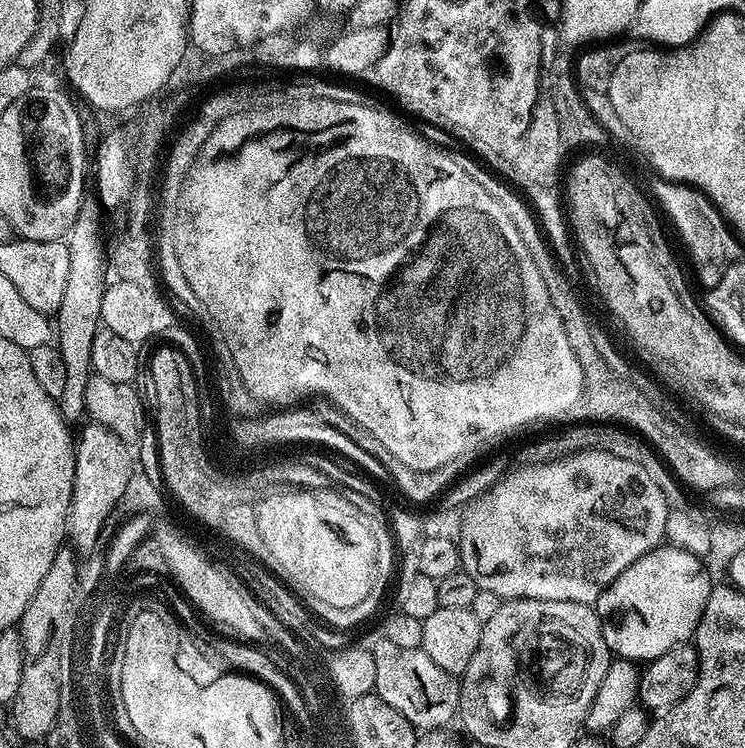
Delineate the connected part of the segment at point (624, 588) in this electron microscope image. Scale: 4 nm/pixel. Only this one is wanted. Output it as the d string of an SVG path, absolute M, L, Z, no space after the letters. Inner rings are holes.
M661 546L638 558L638 562L626 566L626 570L614 578L614 582L597 598L594 605L596 617L602 626L602 638L606 638L606 646L613 657L647 662L666 654L666 650L674 646L689 643L695 637L702 610L706 610L706 598L710 598L714 587L704 563L703 559L681 548Z

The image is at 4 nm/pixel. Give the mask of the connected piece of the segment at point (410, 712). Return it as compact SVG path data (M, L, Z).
M380 638L377 644L371 645L372 657L374 658L374 678L376 679L375 695L382 698L398 714L402 714L409 720L413 728L417 730L444 730L449 726L451 720L457 719L460 711L460 680L455 676L446 674L442 666L436 665L431 660L430 654L426 654L423 648L405 650L402 646L394 646L394 642Z

